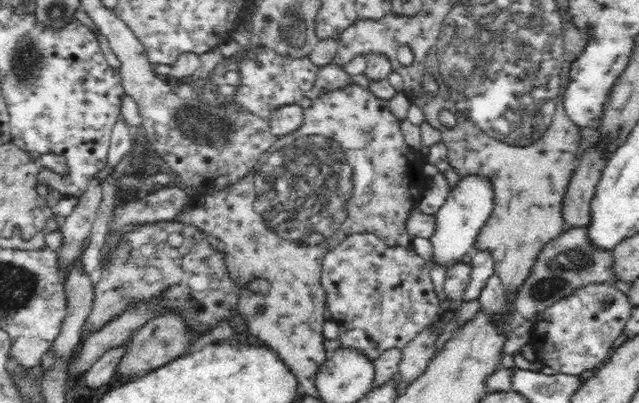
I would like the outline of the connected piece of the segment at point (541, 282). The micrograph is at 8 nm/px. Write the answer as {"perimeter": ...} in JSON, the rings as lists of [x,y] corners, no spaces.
{"perimeter":[[[571,227],[565,229],[561,236],[554,238],[552,241],[547,242],[541,248],[540,254],[537,254],[537,260],[530,271],[529,277],[525,278],[525,282],[521,287],[512,295],[510,303],[514,308],[514,312],[519,321],[534,321],[542,310],[547,306],[551,306],[554,302],[561,300],[564,296],[573,293],[573,290],[579,289],[581,286],[591,285],[595,283],[611,283],[615,282],[613,278],[613,250],[599,249],[599,247],[589,241],[587,227]]]}

